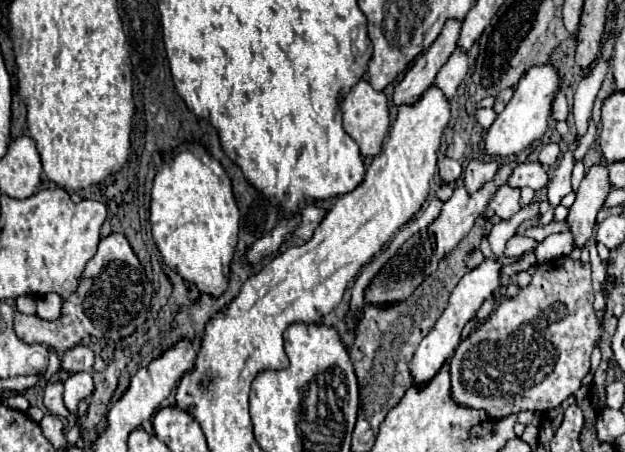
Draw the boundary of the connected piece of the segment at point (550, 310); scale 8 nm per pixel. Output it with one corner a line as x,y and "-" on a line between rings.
566,256
534,266
532,282
520,288
518,298
502,300
480,328
460,342
452,360
452,398
468,408
482,408
492,418
502,418
522,410
552,410
572,396
590,372
590,354
602,336
602,326
594,314
594,290
590,264

